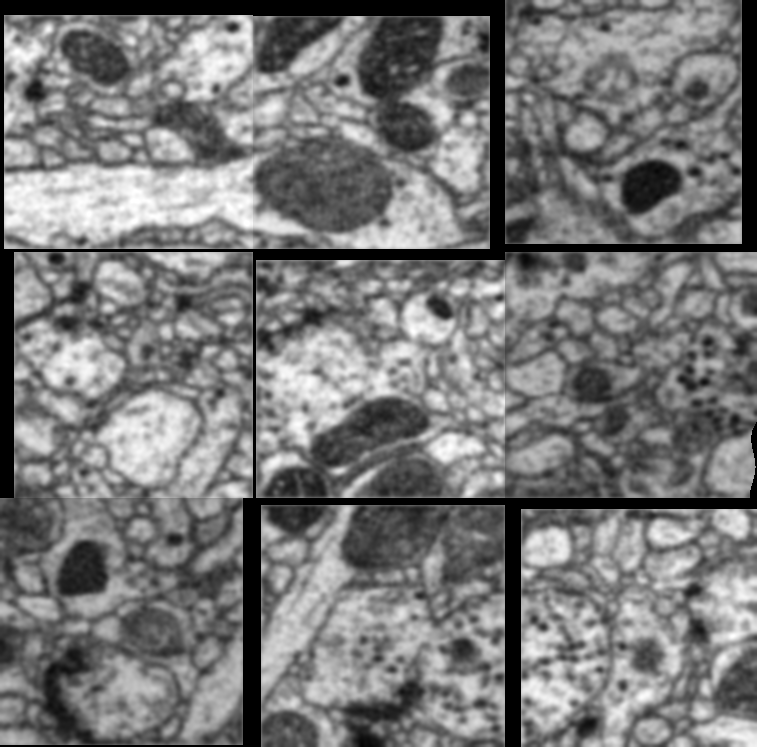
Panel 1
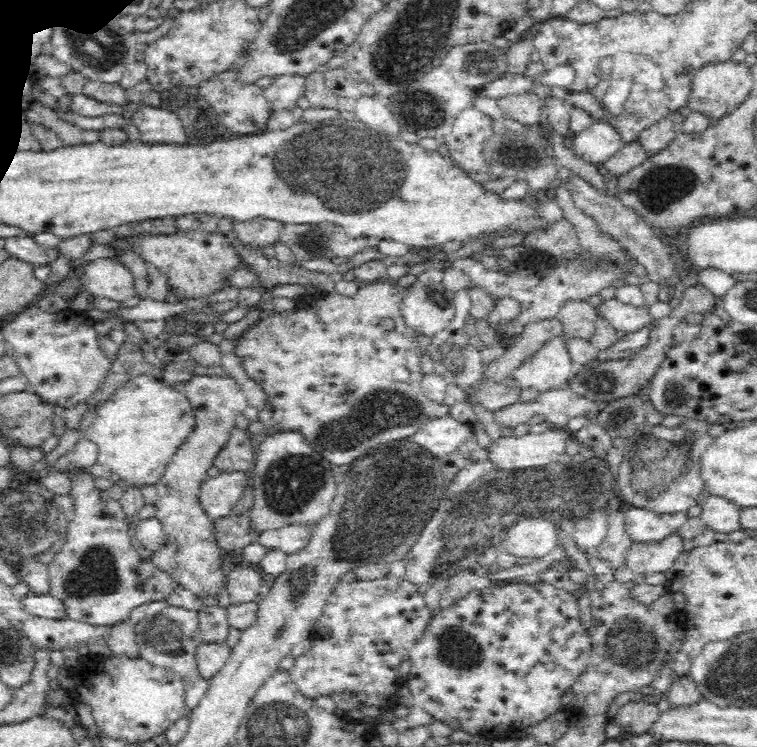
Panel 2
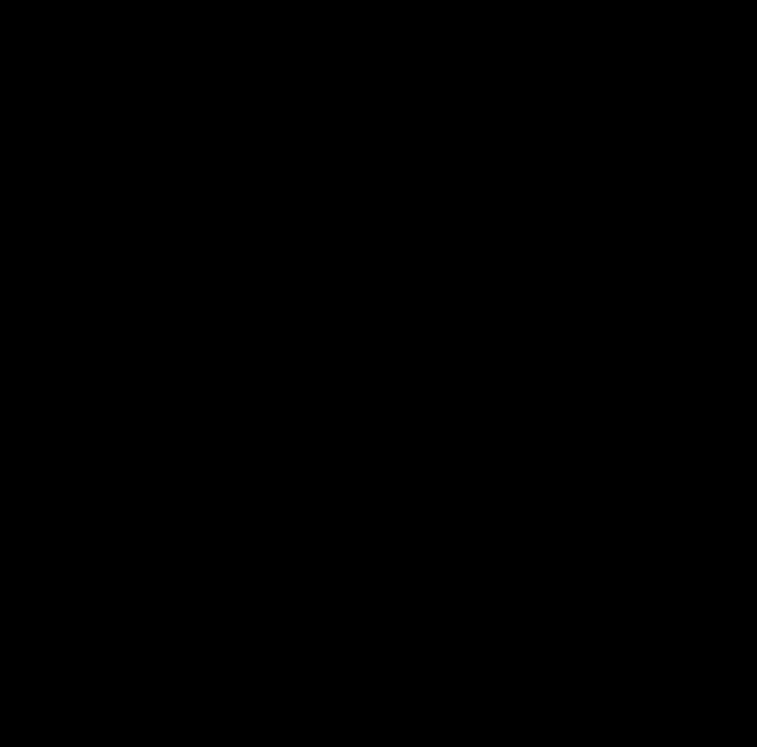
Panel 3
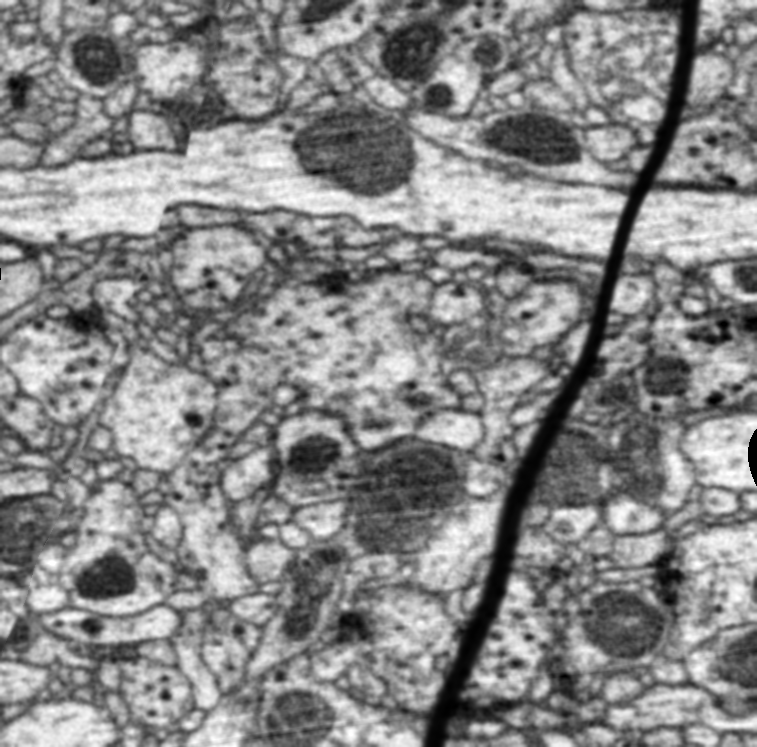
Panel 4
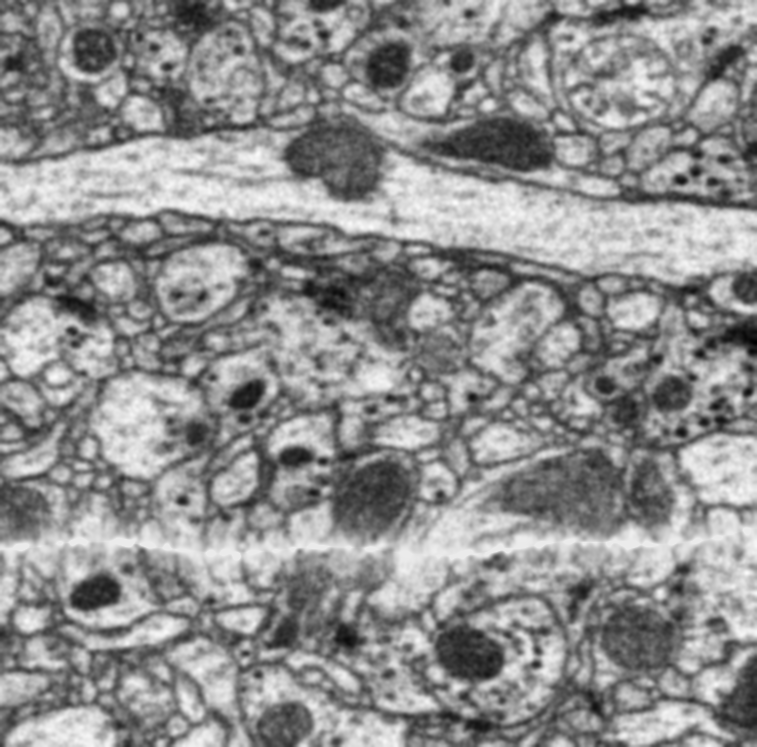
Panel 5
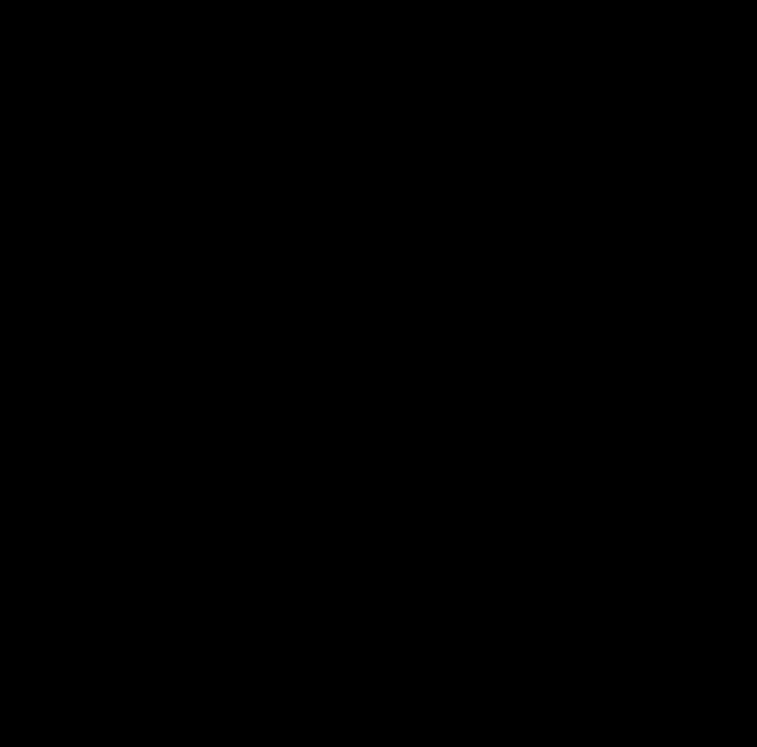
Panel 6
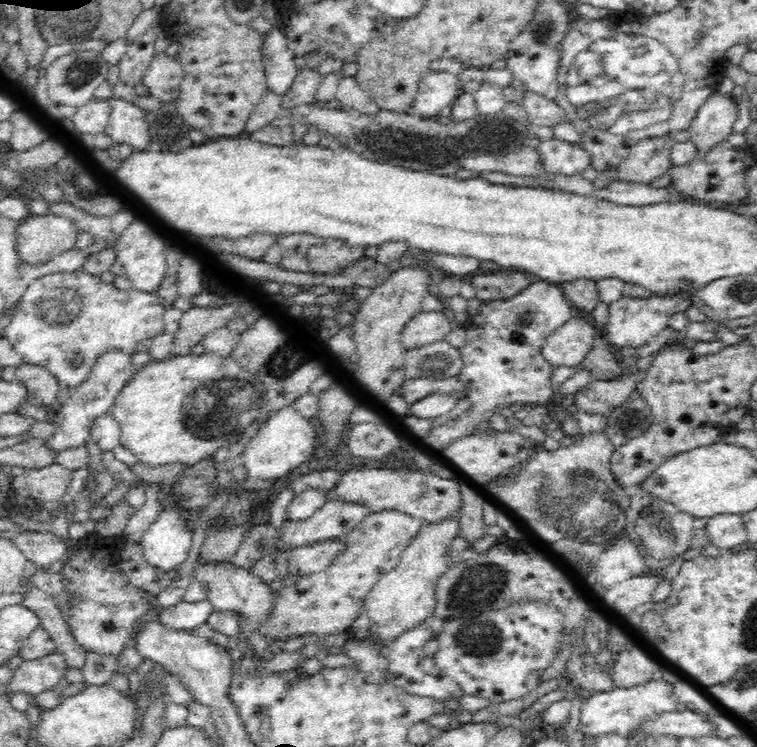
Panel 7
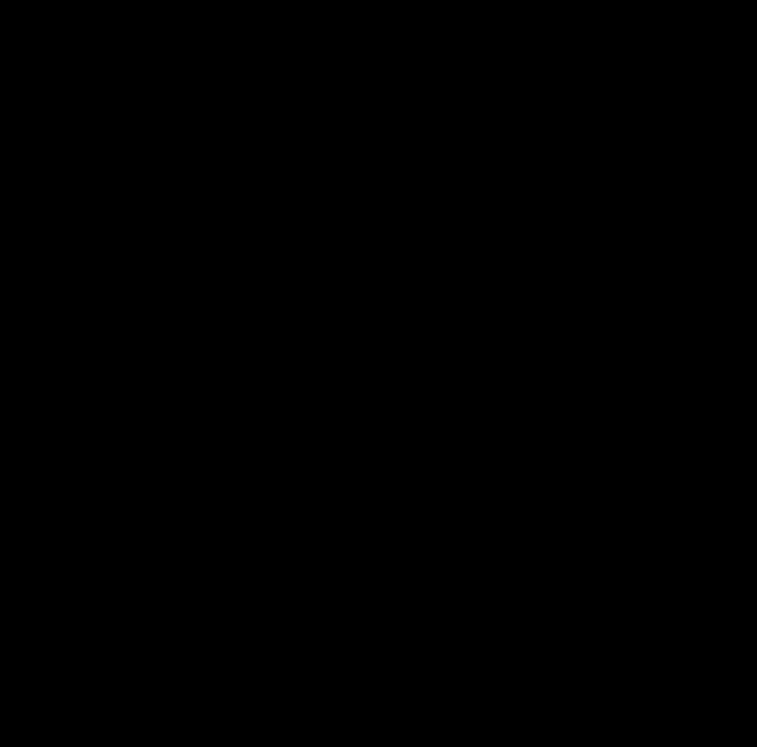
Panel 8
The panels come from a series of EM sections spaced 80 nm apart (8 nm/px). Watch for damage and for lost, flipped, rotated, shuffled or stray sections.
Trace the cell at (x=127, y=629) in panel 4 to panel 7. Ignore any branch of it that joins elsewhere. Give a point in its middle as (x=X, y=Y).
(x=186, y=615)

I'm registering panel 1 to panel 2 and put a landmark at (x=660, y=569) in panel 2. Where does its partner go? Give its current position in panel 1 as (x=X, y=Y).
(x=675, y=580)

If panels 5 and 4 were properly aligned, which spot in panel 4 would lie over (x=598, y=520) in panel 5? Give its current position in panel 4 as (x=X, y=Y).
(x=587, y=498)

